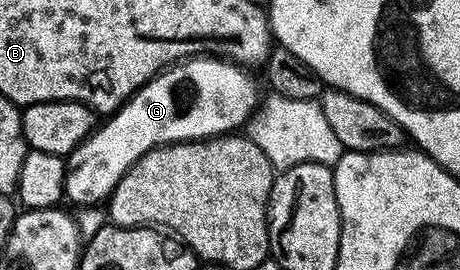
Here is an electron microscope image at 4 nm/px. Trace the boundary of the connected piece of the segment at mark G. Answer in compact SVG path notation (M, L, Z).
M192 57L176 63L165 71L154 75L135 92L114 115L103 124L96 126L75 148L66 156L65 166L67 176L63 182L63 194L69 200L87 207L90 203L99 203L108 198L124 173L131 168L145 153L154 147L166 147L169 143L189 143L201 139L214 139L220 135L235 133L255 115L261 103L259 87L250 70L240 64L232 63L218 57Z

